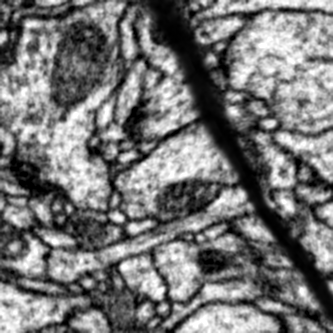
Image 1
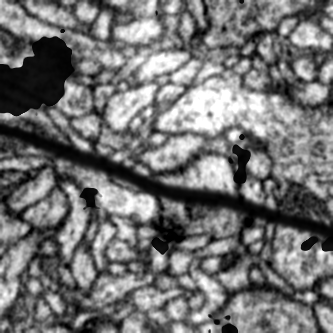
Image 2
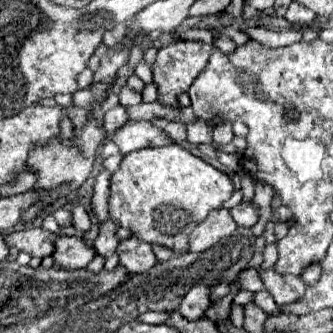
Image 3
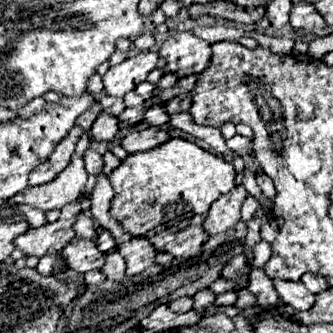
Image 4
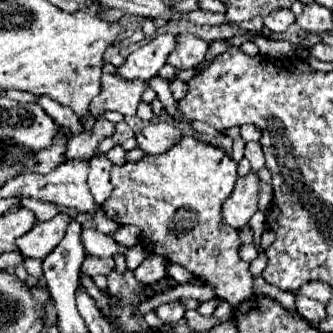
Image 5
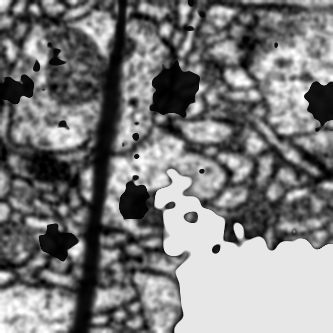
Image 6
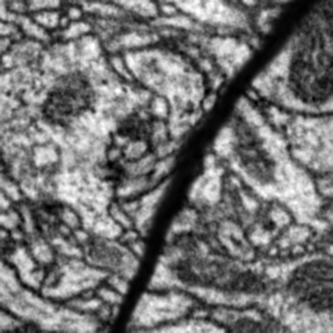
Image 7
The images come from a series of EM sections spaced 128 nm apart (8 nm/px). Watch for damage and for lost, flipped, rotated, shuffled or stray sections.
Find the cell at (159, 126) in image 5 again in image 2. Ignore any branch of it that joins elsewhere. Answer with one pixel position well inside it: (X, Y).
(176, 151)

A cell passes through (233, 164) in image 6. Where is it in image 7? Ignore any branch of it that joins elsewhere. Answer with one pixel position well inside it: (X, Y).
(204, 193)

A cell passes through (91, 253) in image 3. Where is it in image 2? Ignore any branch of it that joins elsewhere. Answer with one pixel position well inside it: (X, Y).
(117, 252)

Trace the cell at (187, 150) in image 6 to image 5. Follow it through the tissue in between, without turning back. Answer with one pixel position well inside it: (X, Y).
(176, 198)

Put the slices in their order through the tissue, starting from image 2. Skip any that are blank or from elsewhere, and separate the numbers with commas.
2, 5, 4, 3, 7, 1, 6

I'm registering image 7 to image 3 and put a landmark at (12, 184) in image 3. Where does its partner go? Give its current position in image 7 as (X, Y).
(309, 178)

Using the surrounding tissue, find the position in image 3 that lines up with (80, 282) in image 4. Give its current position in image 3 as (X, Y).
(81, 281)

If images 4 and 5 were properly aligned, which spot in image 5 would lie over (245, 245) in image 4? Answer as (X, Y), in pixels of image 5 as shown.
(248, 249)

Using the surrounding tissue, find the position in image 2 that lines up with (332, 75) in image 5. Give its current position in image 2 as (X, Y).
(323, 94)

